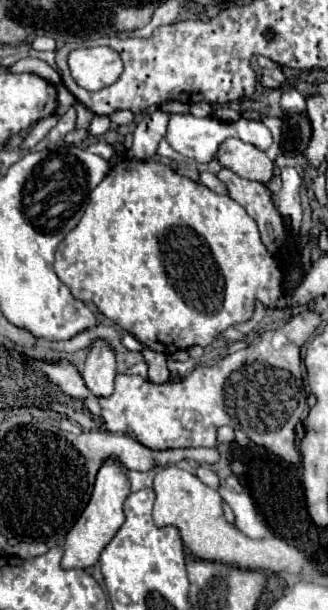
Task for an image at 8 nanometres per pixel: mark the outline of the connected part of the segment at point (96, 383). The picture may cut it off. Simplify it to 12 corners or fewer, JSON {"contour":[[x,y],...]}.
{"contour":[[104,338],[92,342],[82,370],[96,396],[110,396],[116,354]]}

